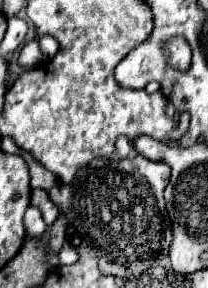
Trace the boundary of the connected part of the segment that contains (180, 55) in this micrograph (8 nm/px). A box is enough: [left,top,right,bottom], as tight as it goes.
[163,37,191,71]

